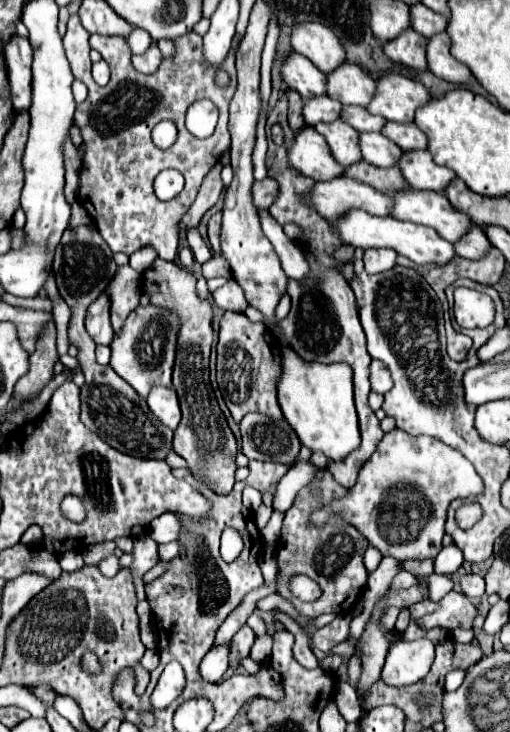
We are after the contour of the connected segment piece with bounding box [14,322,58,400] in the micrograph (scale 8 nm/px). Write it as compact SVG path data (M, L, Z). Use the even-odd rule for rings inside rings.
M54 322L44 324L44 330L40 332L40 338L36 342L36 350L34 354L30 354L28 362L30 362L28 374L22 376L20 382L16 384L14 398L20 400L28 400L32 396L32 390L42 390L54 376L54 364L58 362Z

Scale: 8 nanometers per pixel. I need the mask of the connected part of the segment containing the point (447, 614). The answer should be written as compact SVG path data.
M448 592L432 614L418 618L418 626L444 626L454 630L456 626L472 628L472 618L476 614L476 606L462 592Z

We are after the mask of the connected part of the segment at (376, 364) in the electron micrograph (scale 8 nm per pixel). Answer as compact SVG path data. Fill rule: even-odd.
M372 360L372 364L370 364L370 382L372 382L372 390L374 390L374 392L384 394L384 392L392 390L390 370L384 366L384 362Z

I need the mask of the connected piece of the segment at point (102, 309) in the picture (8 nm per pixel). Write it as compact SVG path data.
M100 294L100 298L88 308L88 312L86 312L86 330L96 344L112 342L114 330L112 330L112 324L110 324L106 294Z

